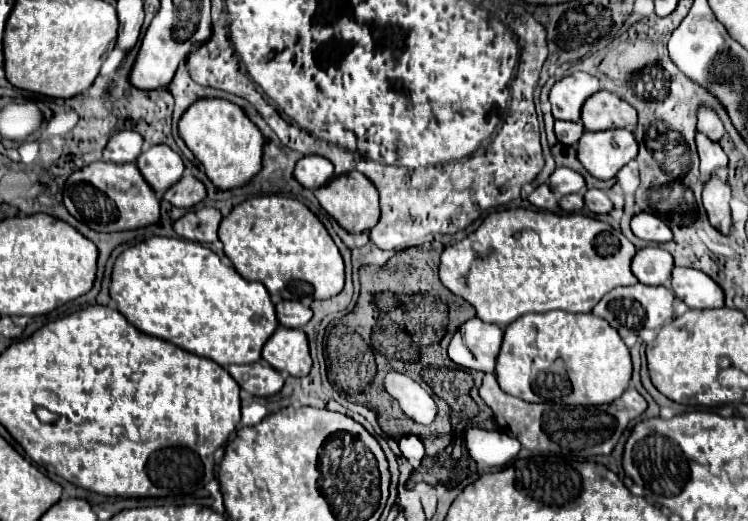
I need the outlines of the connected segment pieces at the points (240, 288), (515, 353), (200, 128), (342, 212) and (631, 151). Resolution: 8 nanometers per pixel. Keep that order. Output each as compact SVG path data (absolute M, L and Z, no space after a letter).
M151 237L123 251L113 267L111 297L117 301L117 307L127 321L131 321L131 325L135 325L139 331L153 337L163 337L165 341L171 341L173 345L179 345L181 349L201 357L209 357L221 367L259 361L263 345L279 327L275 305L263 283L243 279L233 267L223 265L209 247L185 239Z
M549 311L539 315L531 313L513 321L505 329L503 345L495 367L499 387L505 393L531 403L565 403L565 405L611 403L615 401L615 397L619 397L619 393L623 393L623 389L627 389L631 373L633 365L629 349L625 347L619 333L607 321L595 317L593 313L575 315L567 311Z
M203 99L195 101L179 121L179 135L185 145L205 167L207 177L219 189L233 189L247 183L261 169L263 135L249 121L245 111L227 99Z
M351 171L345 175L339 175L335 179L331 179L327 185L319 187L315 191L317 201L321 203L321 207L337 219L337 223L349 231L349 233L363 233L371 227L377 225L379 221L379 193L375 189L375 185L359 171Z
M607 129L607 131L585 131L577 143L577 159L595 179L613 179L617 171L637 157L637 141L627 129Z

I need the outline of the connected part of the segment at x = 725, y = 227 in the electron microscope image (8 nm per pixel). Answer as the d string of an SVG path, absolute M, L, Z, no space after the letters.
M711 173L711 177L707 177L703 187L703 205L711 225L723 235L727 235L731 229L729 199L731 199L729 183L725 183L717 173Z

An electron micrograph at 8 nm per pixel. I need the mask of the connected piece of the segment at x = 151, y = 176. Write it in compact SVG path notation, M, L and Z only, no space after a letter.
M151 145L139 155L137 167L159 197L181 179L185 169L181 157L167 145Z

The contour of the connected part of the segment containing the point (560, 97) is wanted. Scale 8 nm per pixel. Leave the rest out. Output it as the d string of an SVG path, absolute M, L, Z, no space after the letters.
M573 73L557 81L549 91L549 103L555 119L579 121L581 105L601 89L599 81L587 73Z

